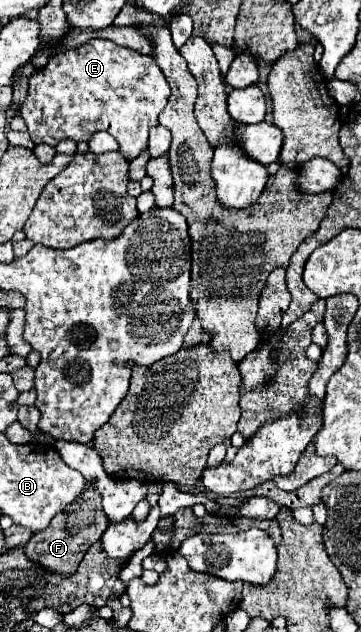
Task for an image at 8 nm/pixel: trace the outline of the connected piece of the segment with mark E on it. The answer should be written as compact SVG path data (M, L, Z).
M93 39L85 43L85 47L57 53L45 67L31 75L29 93L25 103L19 107L19 115L25 119L27 131L31 133L31 139L37 145L47 143L55 147L61 139L89 141L93 133L107 131L117 139L119 151L129 161L147 149L147 133L151 127L157 125L157 117L167 105L169 93L169 85L161 69L153 63L153 57L129 47L115 45L107 39Z

